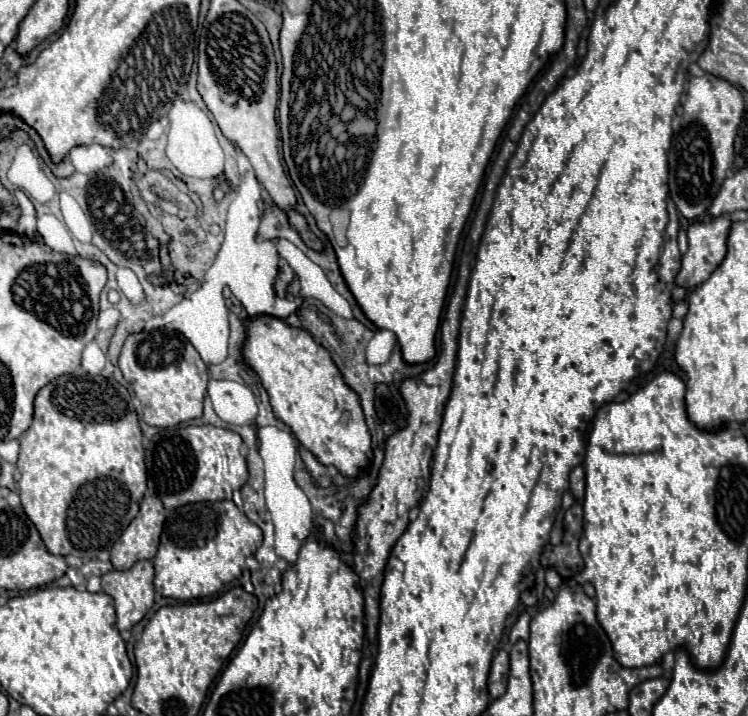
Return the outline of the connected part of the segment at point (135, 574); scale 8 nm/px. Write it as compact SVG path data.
M138 561L128 571L102 575L102 591L114 599L118 629L132 629L154 605L152 561Z

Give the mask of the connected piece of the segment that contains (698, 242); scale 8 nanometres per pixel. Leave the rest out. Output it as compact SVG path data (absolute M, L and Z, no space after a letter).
M716 217L712 221L690 225L690 229L688 229L688 251L686 251L686 255L682 255L682 269L676 275L678 285L686 287L690 283L690 289L694 289L696 285L706 281L714 273L714 269L726 257L726 241L728 241L730 227L732 227L732 221L728 217Z

